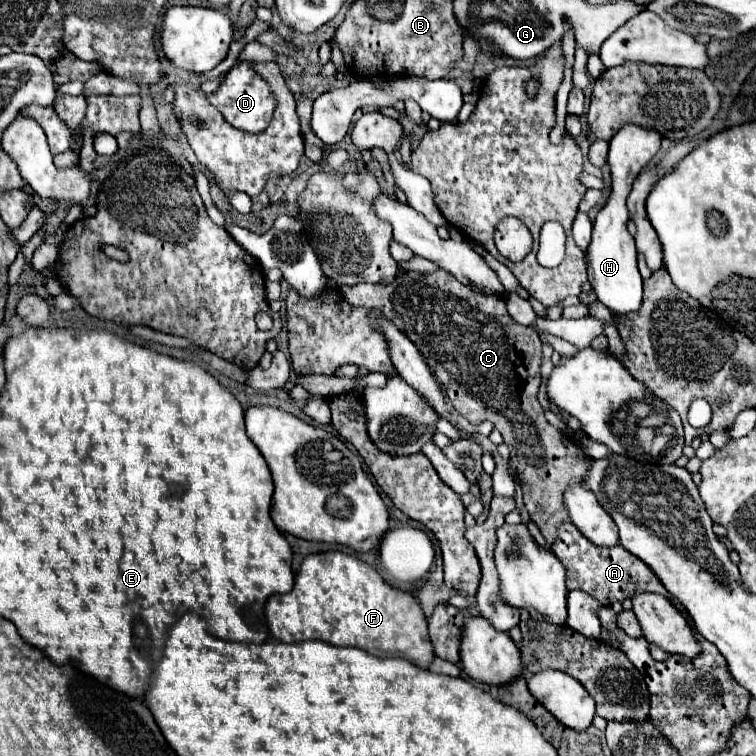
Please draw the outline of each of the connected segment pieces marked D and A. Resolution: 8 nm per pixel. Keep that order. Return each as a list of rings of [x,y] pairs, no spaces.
[[[248,62],[236,64],[226,74],[222,86],[214,94],[208,94],[208,100],[222,112],[228,124],[232,124],[234,128],[246,130],[246,132],[262,132],[268,126],[272,112],[274,112],[274,98],[270,94],[270,88],[266,86],[262,78],[258,78],[258,74],[254,74],[252,64]]]
[[[564,520],[558,526],[558,536],[552,542],[552,552],[556,554],[558,560],[562,560],[564,568],[566,568],[568,590],[584,590],[590,596],[598,598],[604,606],[610,606],[612,602],[622,602],[624,598],[632,598],[634,592],[642,592],[642,590],[656,592],[656,594],[666,596],[690,620],[684,606],[678,600],[674,600],[672,594],[668,594],[668,590],[658,580],[658,576],[640,558],[630,554],[622,544],[610,546],[610,548],[596,546],[570,520]]]

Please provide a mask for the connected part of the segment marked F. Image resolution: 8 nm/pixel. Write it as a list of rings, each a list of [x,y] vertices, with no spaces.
[[[344,552],[310,554],[302,560],[296,584],[288,594],[274,594],[266,602],[270,634],[282,642],[324,640],[334,646],[356,646],[376,656],[398,656],[420,668],[434,658],[428,626],[414,596],[390,586],[376,568]]]

